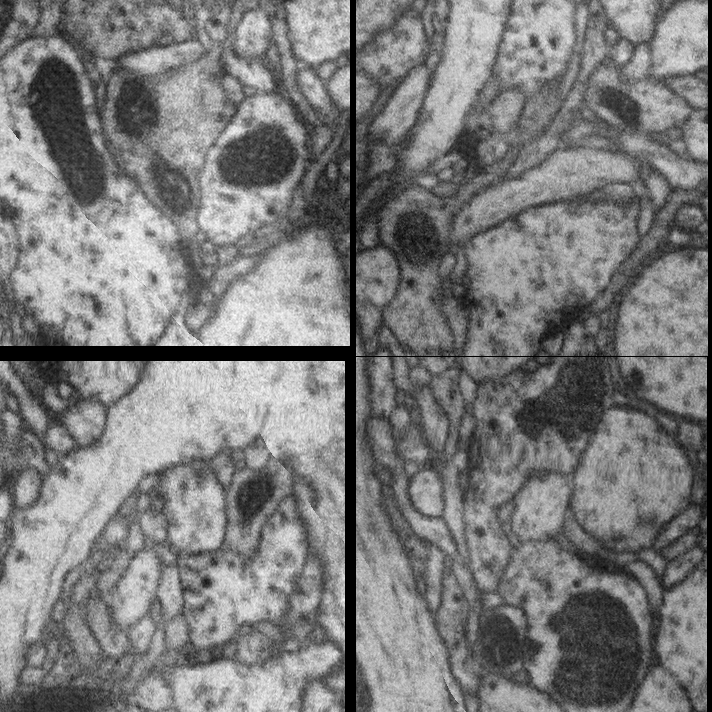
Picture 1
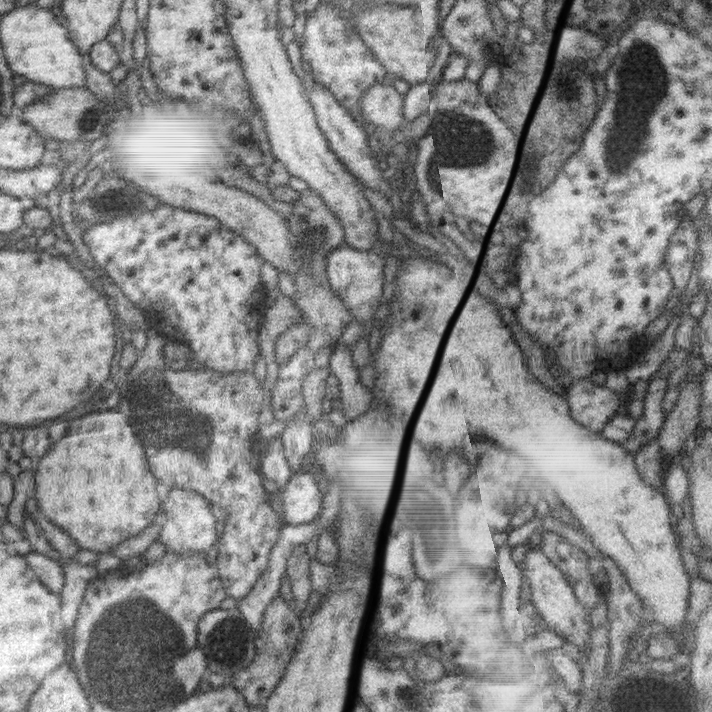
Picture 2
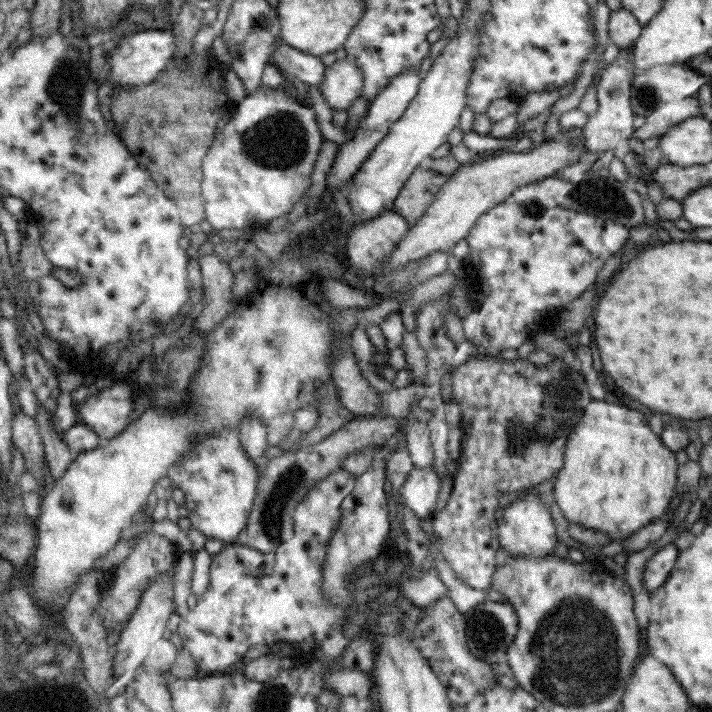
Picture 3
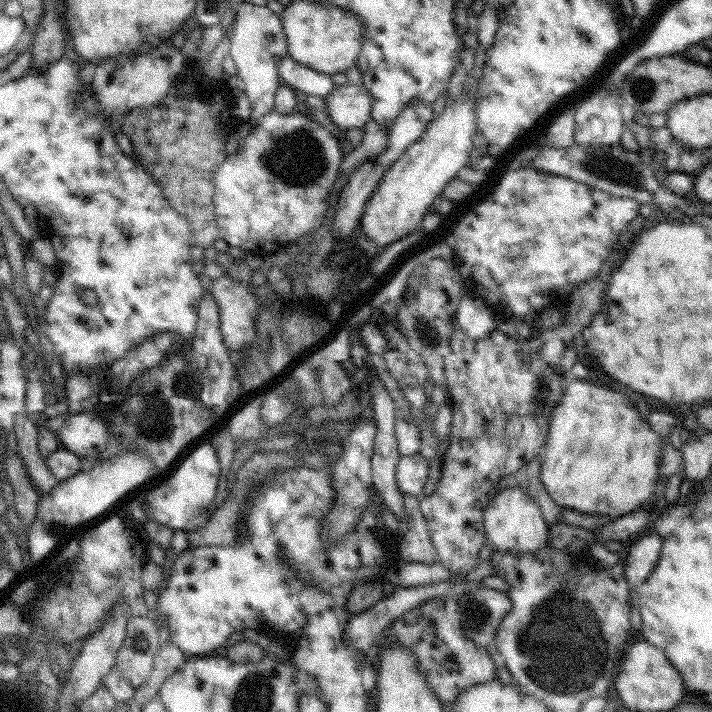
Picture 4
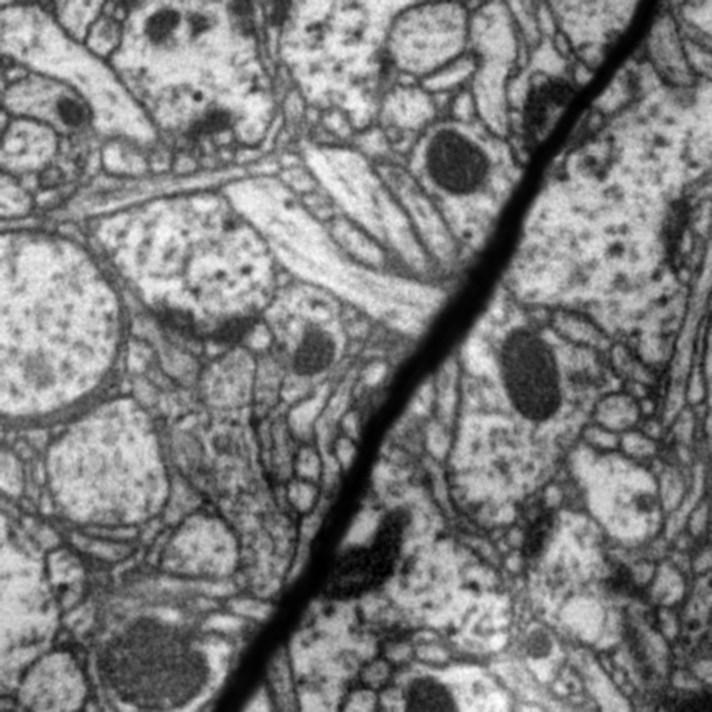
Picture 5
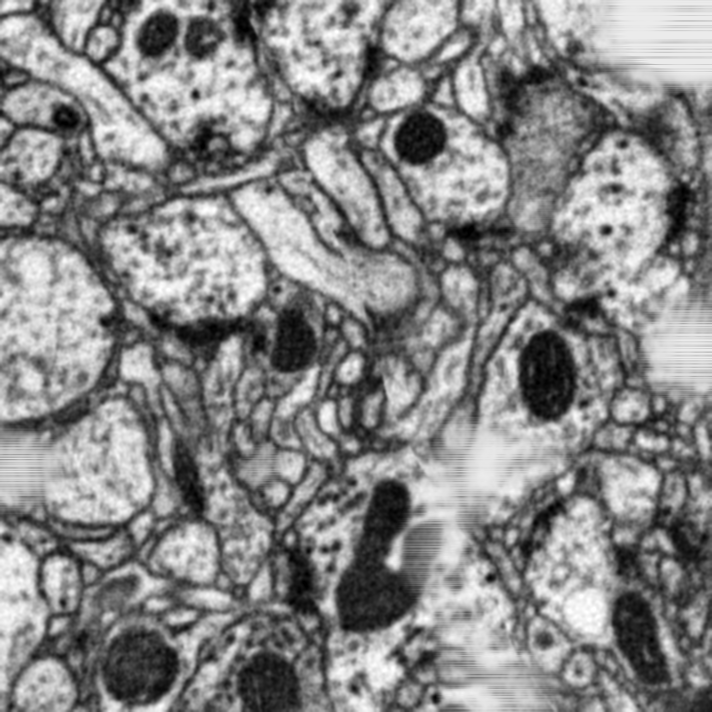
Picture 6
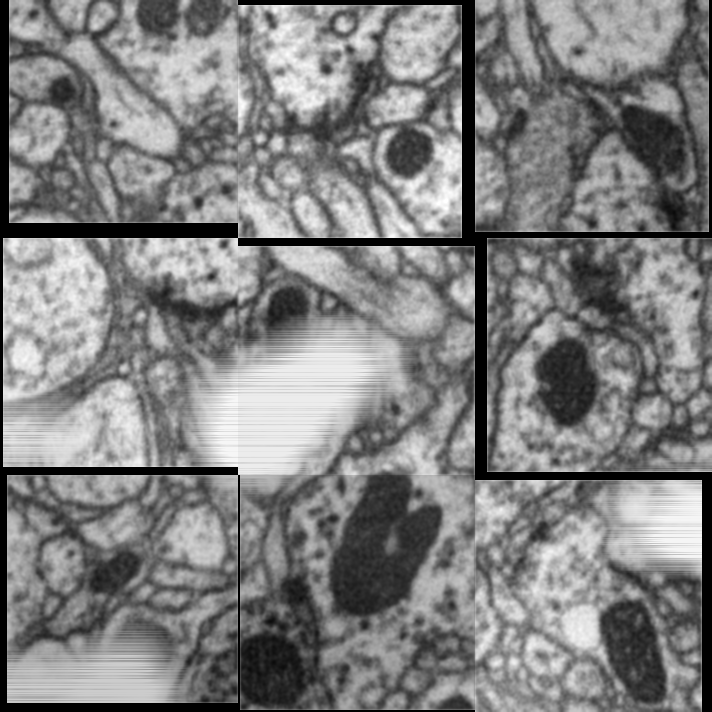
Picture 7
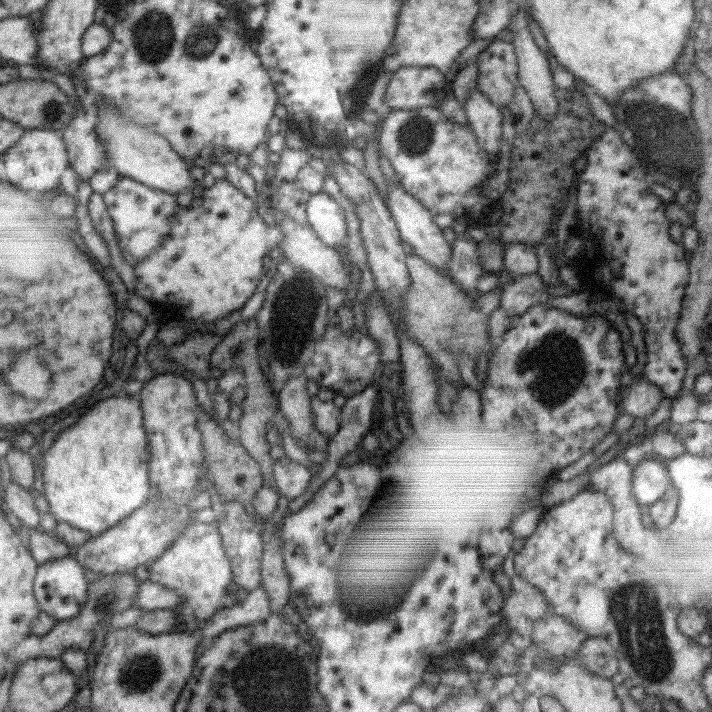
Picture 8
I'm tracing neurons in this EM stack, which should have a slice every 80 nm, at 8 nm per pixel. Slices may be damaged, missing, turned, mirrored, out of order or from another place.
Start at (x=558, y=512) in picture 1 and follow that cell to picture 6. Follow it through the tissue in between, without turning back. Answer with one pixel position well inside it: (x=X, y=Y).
(x=191, y=551)

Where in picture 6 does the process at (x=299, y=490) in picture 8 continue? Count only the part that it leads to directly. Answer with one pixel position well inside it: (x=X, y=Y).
(x=291, y=465)

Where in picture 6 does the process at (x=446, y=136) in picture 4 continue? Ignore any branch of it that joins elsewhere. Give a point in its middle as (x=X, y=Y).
(x=335, y=168)

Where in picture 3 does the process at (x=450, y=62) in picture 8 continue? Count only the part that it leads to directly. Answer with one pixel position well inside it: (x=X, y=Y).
(x=315, y=19)

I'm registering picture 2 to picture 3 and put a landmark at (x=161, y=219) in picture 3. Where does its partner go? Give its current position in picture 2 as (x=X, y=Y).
(x=548, y=211)

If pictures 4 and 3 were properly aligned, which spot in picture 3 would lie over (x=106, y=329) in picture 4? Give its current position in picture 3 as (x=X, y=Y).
(x=90, y=309)

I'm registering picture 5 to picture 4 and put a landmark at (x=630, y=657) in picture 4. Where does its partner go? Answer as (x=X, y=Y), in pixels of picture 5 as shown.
(x=74, y=667)

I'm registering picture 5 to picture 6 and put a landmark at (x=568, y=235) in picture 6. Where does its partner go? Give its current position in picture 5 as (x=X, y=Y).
(x=550, y=233)

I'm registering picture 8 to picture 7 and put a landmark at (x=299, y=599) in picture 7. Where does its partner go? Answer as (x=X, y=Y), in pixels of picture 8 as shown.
(x=301, y=614)

